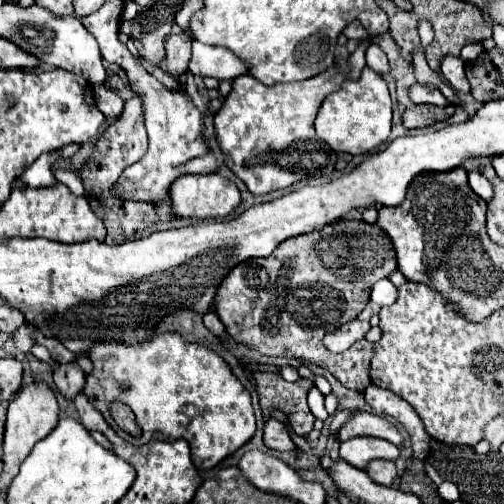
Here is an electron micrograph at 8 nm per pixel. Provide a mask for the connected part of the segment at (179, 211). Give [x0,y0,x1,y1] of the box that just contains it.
[169,173,241,219]

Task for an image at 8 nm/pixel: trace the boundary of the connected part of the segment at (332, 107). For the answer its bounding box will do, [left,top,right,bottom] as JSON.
[315,67,392,155]

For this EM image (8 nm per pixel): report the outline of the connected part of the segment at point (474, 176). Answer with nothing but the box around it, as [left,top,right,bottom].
[469,171,493,201]

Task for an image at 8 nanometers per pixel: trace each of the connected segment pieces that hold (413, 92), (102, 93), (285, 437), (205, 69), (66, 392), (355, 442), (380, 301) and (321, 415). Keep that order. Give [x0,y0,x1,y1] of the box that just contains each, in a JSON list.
[[409,83,449,107],[95,85,125,119],[263,419,297,451],[189,41,247,81],[53,363,85,401],[339,437,399,469],[371,279,397,305],[309,387,329,421]]

